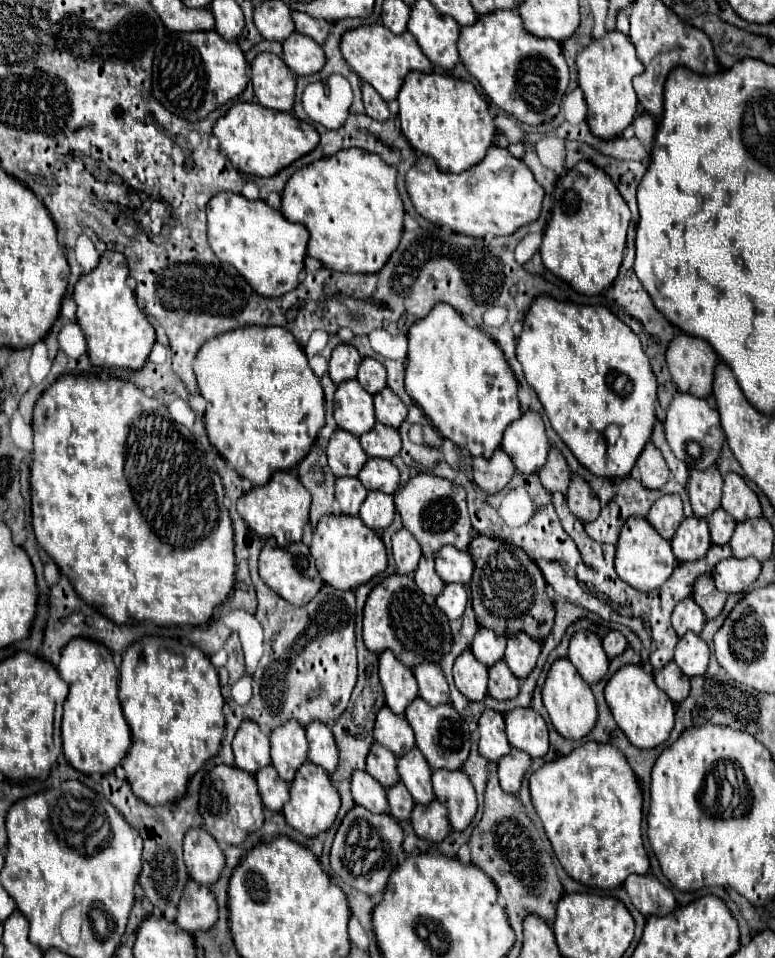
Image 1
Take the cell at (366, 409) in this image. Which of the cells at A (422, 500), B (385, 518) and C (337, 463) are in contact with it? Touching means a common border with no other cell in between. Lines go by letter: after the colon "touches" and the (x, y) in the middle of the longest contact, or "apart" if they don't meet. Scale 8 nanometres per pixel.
A: apart
B: apart
C: touches (348, 431)

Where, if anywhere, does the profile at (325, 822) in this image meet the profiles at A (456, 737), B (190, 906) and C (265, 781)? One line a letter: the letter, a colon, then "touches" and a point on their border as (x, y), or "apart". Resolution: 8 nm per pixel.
A: apart
B: apart
C: touches (288, 797)

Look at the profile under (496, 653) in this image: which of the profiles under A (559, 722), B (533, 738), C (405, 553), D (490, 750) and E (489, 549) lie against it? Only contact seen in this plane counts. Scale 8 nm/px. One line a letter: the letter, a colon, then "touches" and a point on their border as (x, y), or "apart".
A: apart
B: apart
C: apart
D: apart
E: touches (494, 630)

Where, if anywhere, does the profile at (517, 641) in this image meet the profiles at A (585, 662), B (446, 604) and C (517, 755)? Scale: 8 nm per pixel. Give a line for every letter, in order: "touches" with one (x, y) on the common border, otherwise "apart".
A: apart
B: apart
C: apart

